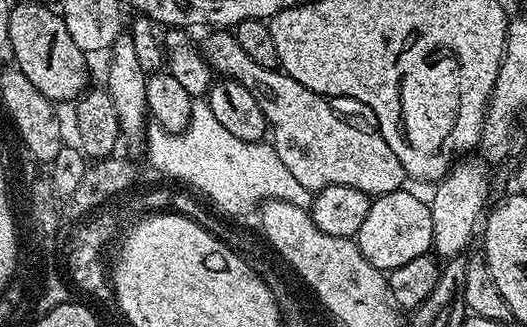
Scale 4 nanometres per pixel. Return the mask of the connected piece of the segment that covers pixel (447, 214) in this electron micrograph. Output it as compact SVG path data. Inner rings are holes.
M470 158L459 159L453 165L450 172L437 183L435 188L438 189L435 190L434 197L429 197L428 200L432 214L433 251L442 258L461 256L467 251L465 248L469 244L470 238L473 234L475 237L476 234L474 226L477 222L479 225L483 215L482 207L485 206L486 199L490 196L491 165L482 158L466 159Z

